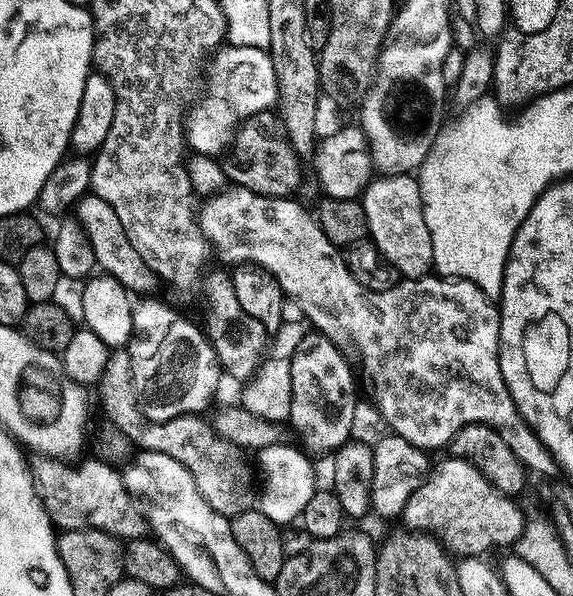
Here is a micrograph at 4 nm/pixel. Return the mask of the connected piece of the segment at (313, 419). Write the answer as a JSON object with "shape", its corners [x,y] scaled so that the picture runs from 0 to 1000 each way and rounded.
{"shape":[[[539,554],[506,594],[510,681],[504,716],[520,723],[525,750],[536,760],[581,762],[613,737],[625,664],[618,659],[618,624],[586,574],[567,559]]]}

